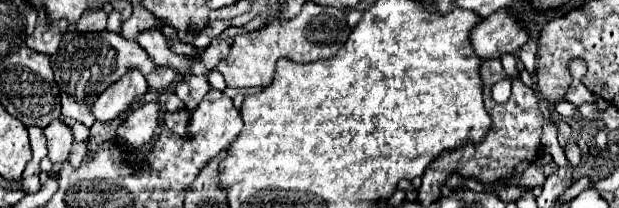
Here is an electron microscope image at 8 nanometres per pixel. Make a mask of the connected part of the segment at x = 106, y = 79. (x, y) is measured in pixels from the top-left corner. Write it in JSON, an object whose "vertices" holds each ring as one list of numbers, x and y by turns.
{"vertices":[[69,30,59,44,59,50,51,56,51,64,55,72,55,82,61,90,63,116,75,118,83,122,87,128,95,122,95,118,91,116,91,104,95,102,97,94,107,90,113,82,117,82,123,74,127,74,133,68,137,68,143,76,157,70,153,58,149,58,149,54,137,42,129,42,119,34,107,30,87,34]]}

